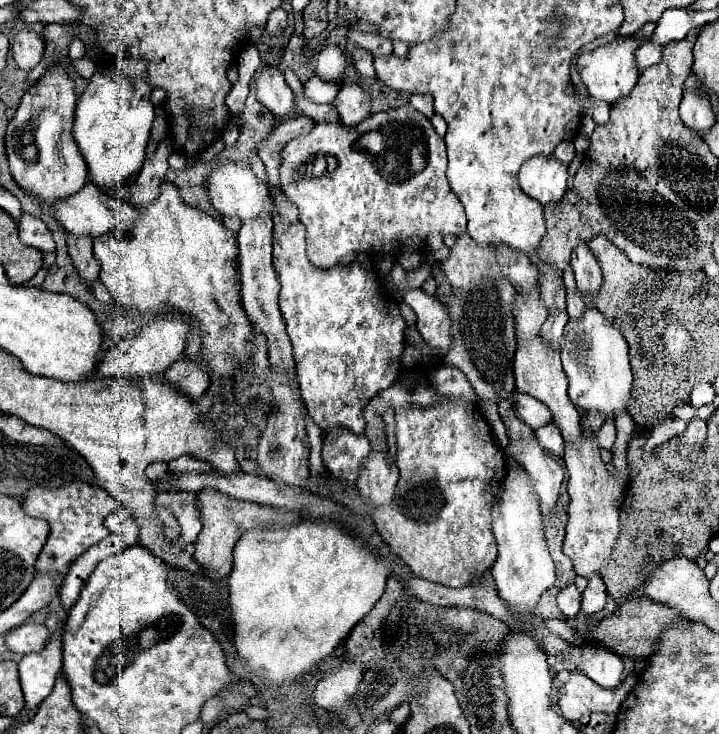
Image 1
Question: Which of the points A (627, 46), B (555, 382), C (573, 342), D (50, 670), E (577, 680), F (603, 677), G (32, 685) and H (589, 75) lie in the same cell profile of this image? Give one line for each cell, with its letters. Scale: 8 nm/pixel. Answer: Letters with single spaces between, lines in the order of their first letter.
A H
B
C
D G
E
F

